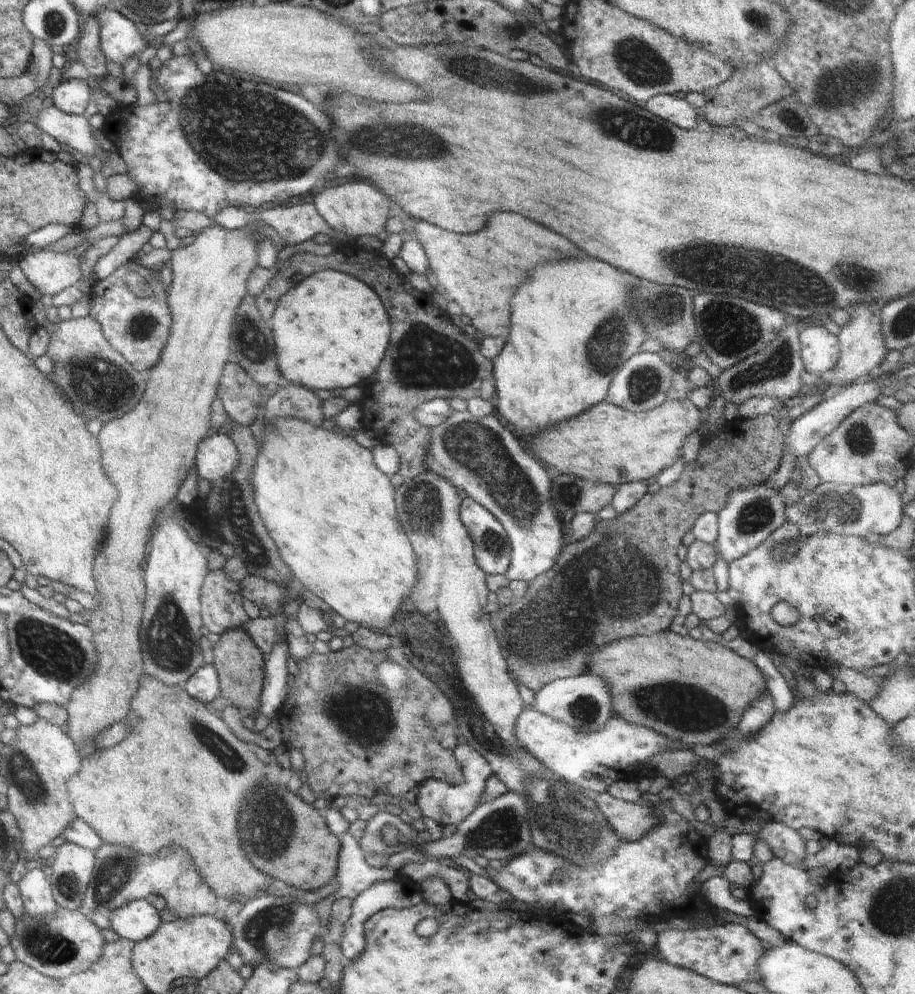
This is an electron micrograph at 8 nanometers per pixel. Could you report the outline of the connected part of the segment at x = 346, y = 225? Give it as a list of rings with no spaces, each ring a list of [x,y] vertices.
[[[356,180],[356,182],[326,188],[314,198],[314,206],[320,217],[333,230],[353,238],[363,235],[376,236],[387,224],[389,214],[393,210],[390,199],[369,180]]]

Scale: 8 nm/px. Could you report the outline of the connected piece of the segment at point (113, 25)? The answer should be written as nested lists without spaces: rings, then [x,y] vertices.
[[[114,8],[100,18],[99,40],[105,58],[124,67],[130,59],[147,47],[134,23],[121,16]]]

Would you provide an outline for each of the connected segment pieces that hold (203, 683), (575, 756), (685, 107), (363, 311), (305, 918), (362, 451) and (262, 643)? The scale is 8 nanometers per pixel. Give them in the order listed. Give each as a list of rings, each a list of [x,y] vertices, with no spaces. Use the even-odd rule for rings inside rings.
[[[205,664],[198,668],[179,688],[185,691],[188,697],[194,698],[204,705],[221,696],[219,679],[213,664]]]
[[[526,706],[518,718],[515,730],[518,741],[525,750],[549,770],[578,787],[582,778],[602,778],[608,783],[624,780],[639,782],[650,770],[658,769],[653,764],[658,754],[673,751],[670,749],[670,742],[674,740],[615,713],[601,730],[584,733]]]
[[[657,95],[646,102],[648,112],[680,126],[680,128],[696,128],[699,111],[695,110],[686,100],[673,95]]]
[[[334,270],[310,275],[280,298],[270,328],[285,382],[312,391],[356,387],[370,378],[385,358],[393,332],[378,294],[364,282]]]
[[[262,896],[262,898],[256,898],[252,902],[243,903],[242,910],[230,924],[233,935],[232,950],[238,952],[244,958],[245,964],[253,968],[262,962],[270,962],[277,968],[297,970],[304,965],[306,960],[309,960],[312,944],[314,944],[316,937],[320,935],[321,930],[324,929],[318,912],[318,905],[324,899],[314,904],[306,904],[306,902],[298,902],[294,896],[281,898]]]
[[[279,419],[274,423],[266,423],[264,436],[260,441],[259,454],[254,464],[252,485],[255,491],[255,504],[259,511],[262,523],[267,529],[270,538],[278,548],[281,560],[290,568],[296,578],[308,592],[324,602],[331,611],[338,613],[349,622],[355,622],[374,631],[384,632],[388,629],[399,612],[400,604],[410,596],[418,570],[416,570],[416,554],[408,542],[405,534],[402,534],[401,523],[398,520],[398,512],[395,504],[395,488],[391,484],[391,478],[383,474],[373,460],[372,449],[366,449],[358,445],[353,438],[347,436],[347,432],[324,431],[321,427],[315,428],[306,422],[297,419]]]
[[[272,614],[270,618],[260,616],[255,620],[249,620],[245,629],[266,660],[285,634],[285,618],[281,614]]]

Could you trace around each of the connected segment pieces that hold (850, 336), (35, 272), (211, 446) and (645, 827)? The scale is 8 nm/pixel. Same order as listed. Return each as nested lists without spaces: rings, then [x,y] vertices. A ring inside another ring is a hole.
[[[880,302],[873,303],[872,305],[861,303],[854,307],[854,313],[851,315],[850,321],[841,327],[840,333],[837,335],[839,356],[836,365],[821,376],[821,378],[824,378],[824,382],[816,387],[818,391],[825,391],[832,385],[846,387],[854,380],[858,380],[859,377],[868,375],[871,370],[880,366],[886,356],[889,356],[879,330],[881,325],[879,313],[882,306],[883,304]]]
[[[54,250],[24,253],[18,258],[24,276],[41,294],[60,292],[73,286],[83,278],[80,256],[76,251],[54,252]]]
[[[220,430],[199,444],[195,460],[199,478],[220,485],[236,469],[239,451],[227,432]]]
[[[607,792],[593,794],[593,798],[598,812],[604,816],[604,820],[610,824],[620,841],[638,840],[660,822],[652,810],[654,806],[650,808],[625,802],[613,798]]]

